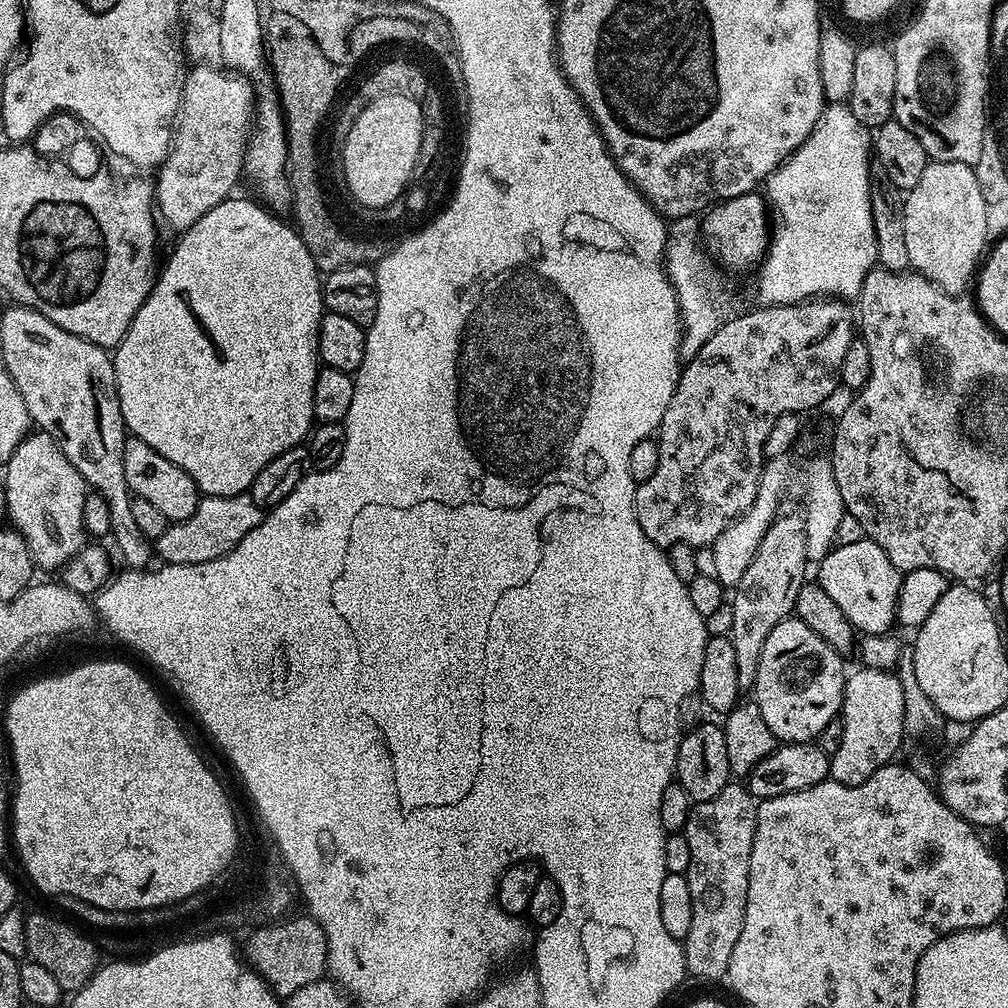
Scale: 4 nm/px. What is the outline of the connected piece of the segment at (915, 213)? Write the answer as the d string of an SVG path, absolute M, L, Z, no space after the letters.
M932 160L926 170L922 170L918 186L907 189L904 213L911 267L943 292L963 293L963 288L973 283L986 252L984 243L990 240L988 203L982 194L982 186L978 186L975 167L962 162Z

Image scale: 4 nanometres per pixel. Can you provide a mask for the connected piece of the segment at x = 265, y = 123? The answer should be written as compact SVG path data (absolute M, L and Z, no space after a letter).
M269 90L254 104L254 123L250 129L248 147L244 150L243 175L248 176L248 184L273 213L284 214L292 203L290 165L288 163L288 133L284 123L284 113L275 91Z

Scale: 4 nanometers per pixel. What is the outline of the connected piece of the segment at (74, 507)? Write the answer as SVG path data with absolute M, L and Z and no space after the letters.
M41 430L24 437L3 469L2 486L8 503L7 519L26 542L32 563L37 569L59 570L64 563L85 547L86 533L82 506L89 494L82 474L66 458L51 436Z

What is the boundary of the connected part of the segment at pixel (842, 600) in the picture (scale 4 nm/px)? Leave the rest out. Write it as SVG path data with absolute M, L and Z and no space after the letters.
M859 538L849 544L837 543L832 551L818 562L820 568L815 579L834 598L842 614L851 622L857 633L865 636L883 636L893 631L897 623L896 603L900 593L902 573L886 558L886 550L873 540Z

